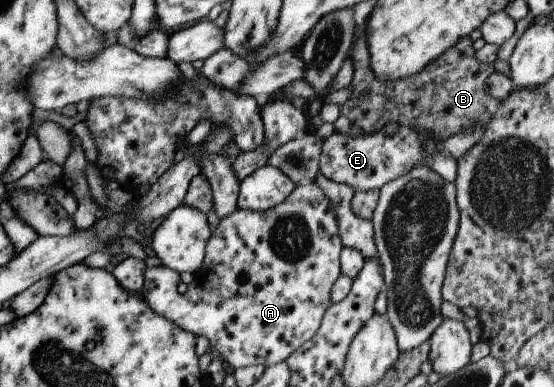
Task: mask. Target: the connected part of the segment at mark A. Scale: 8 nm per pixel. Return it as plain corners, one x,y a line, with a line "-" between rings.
314,182
299,184
285,202
267,212
238,208
227,218
220,219
209,237
199,273
189,284
189,292
177,294
181,283
179,272
160,264
146,267
140,293
159,316
197,337
205,336
210,348
233,368
253,365
269,368
286,362
293,352
317,334
323,315
332,304
331,288
342,273
342,247
335,208
328,206
323,190

